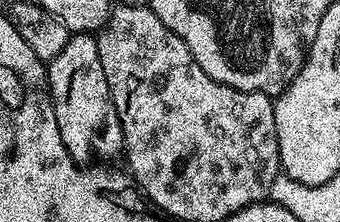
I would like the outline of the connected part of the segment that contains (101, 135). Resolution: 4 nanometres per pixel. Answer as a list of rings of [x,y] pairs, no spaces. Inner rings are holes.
[[[73,33],[68,38],[66,47],[58,55],[54,55],[52,60],[47,62],[46,72],[48,74],[48,92],[52,94],[52,106],[54,107],[54,119],[58,123],[58,135],[62,135],[62,143],[68,148],[68,153],[73,161],[77,163],[88,163],[93,159],[108,159],[104,157],[120,157],[124,147],[124,132],[120,126],[120,120],[114,107],[114,99],[110,95],[110,87],[106,83],[106,71],[102,71],[102,59],[98,55],[98,43],[96,37],[90,33]]]

